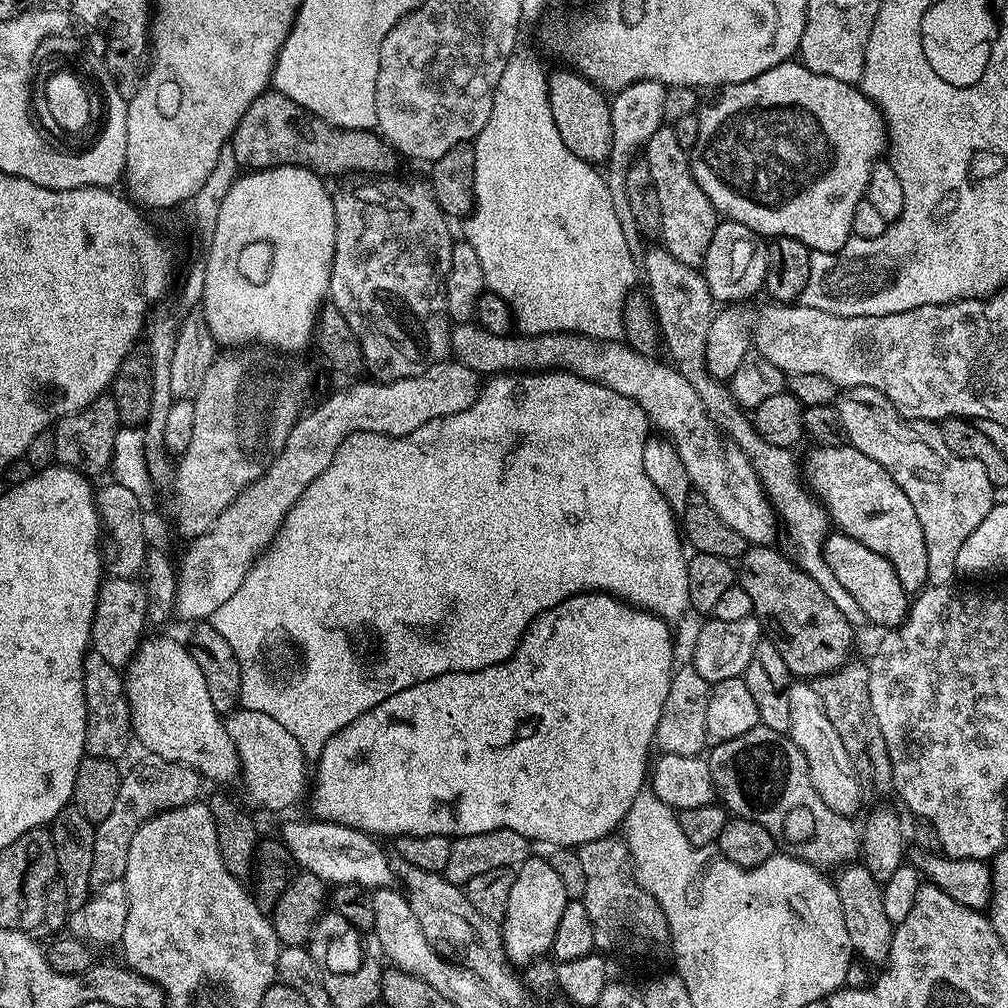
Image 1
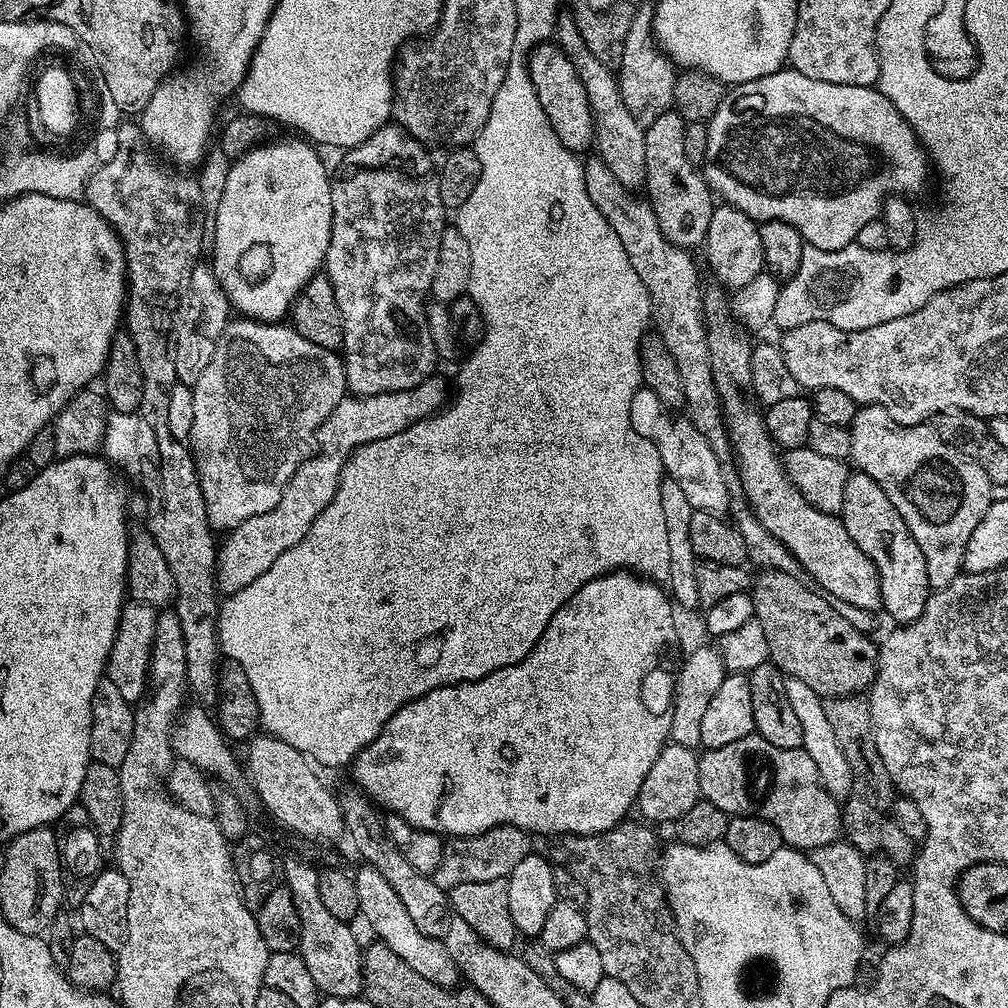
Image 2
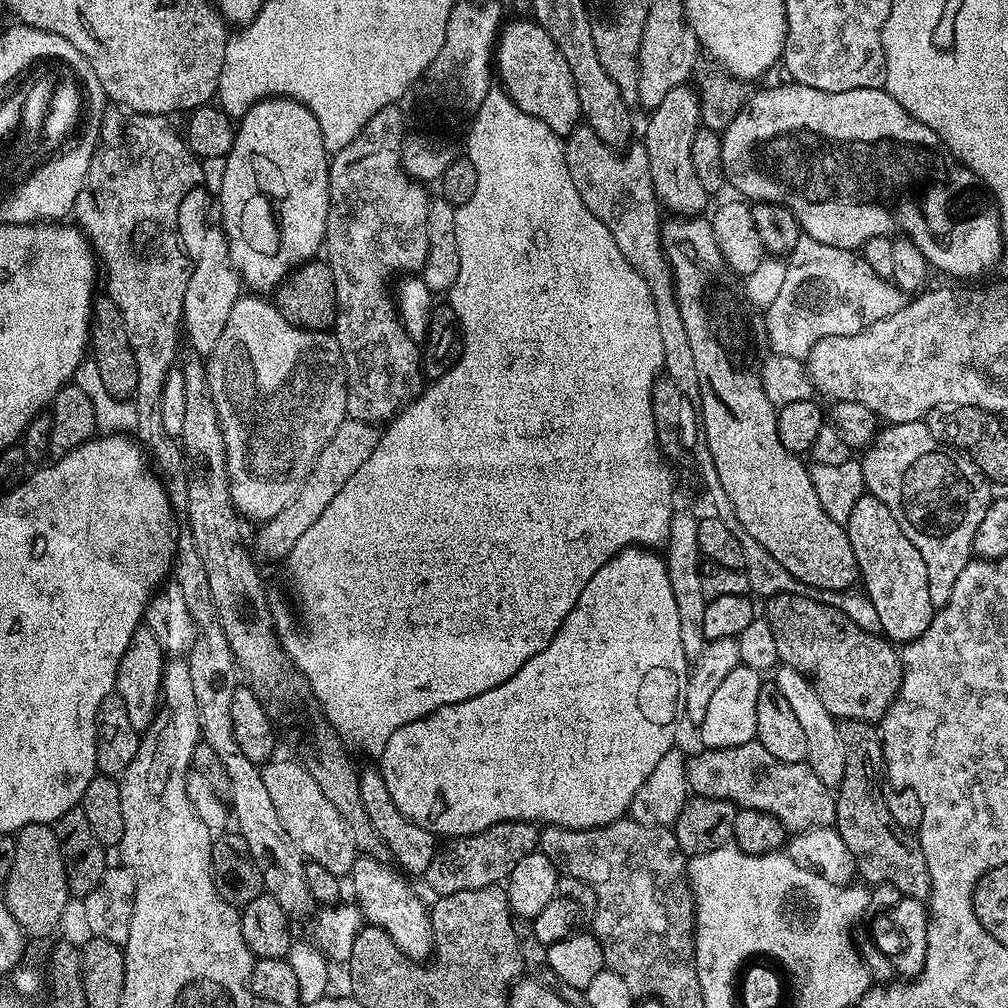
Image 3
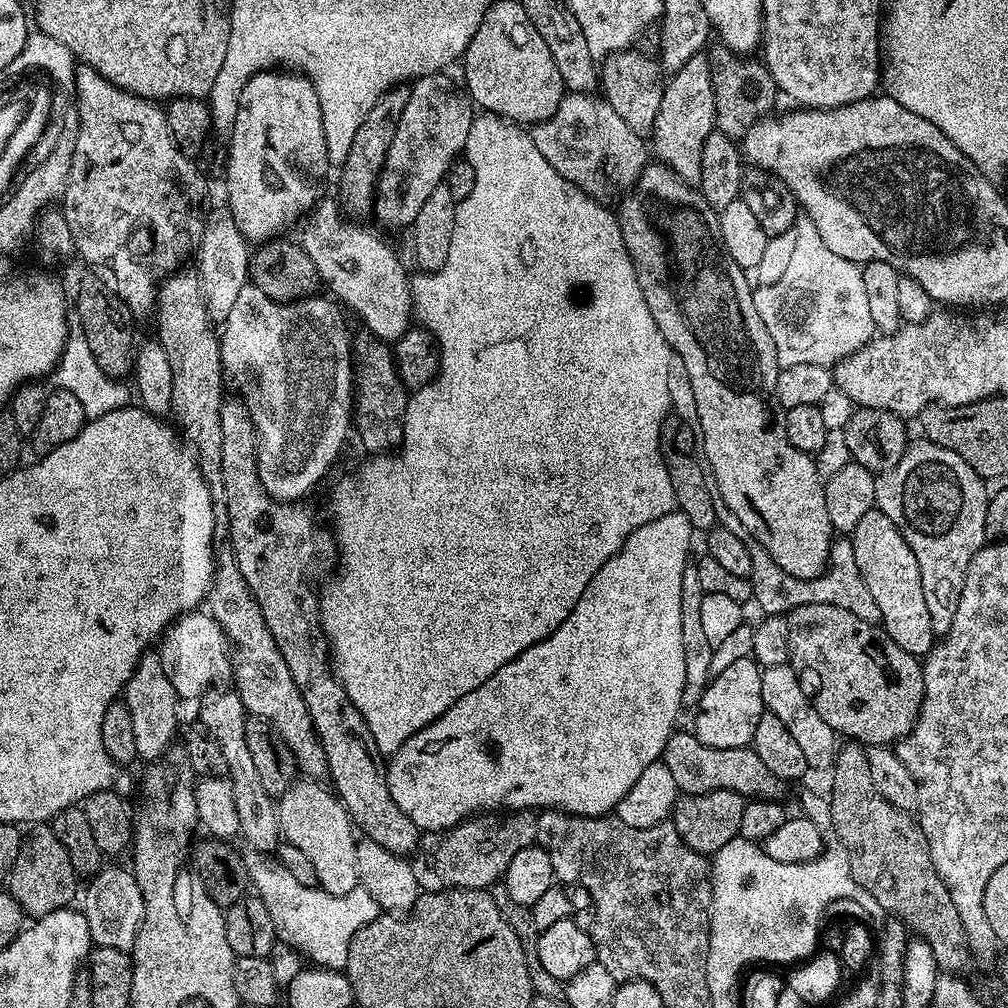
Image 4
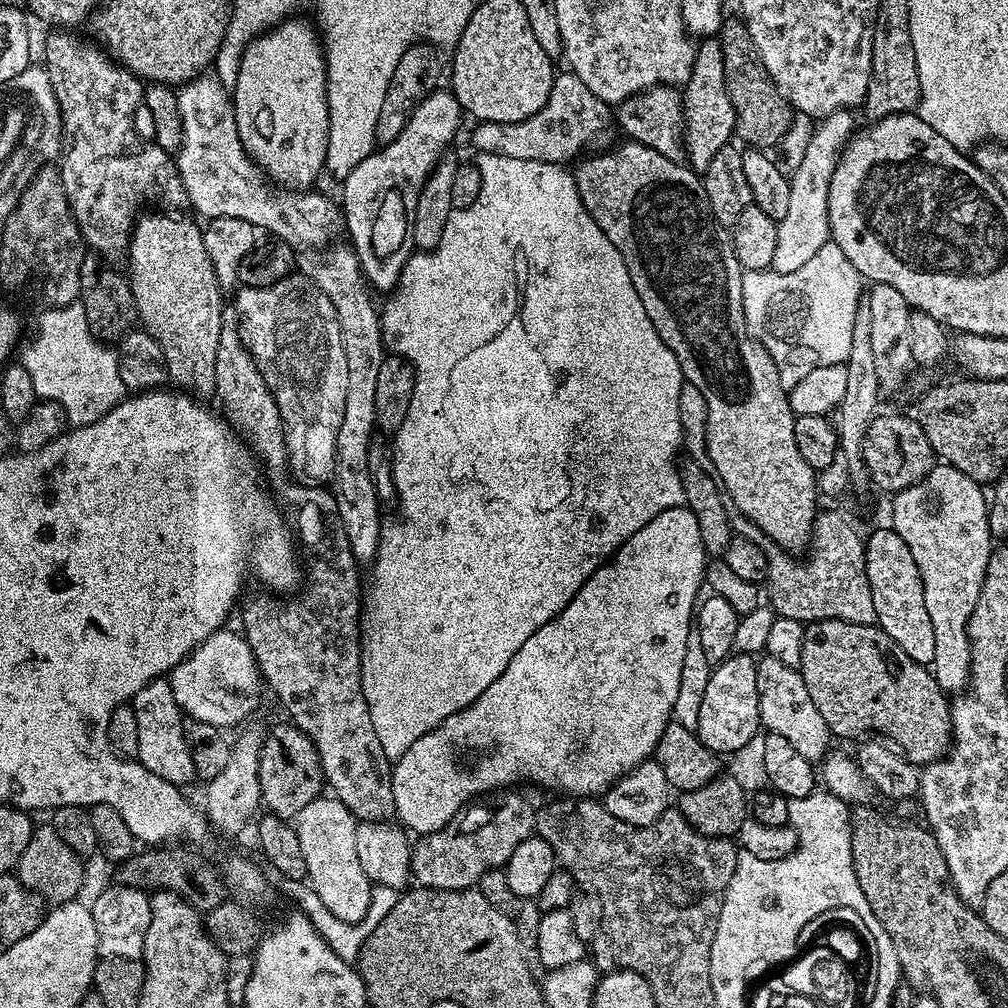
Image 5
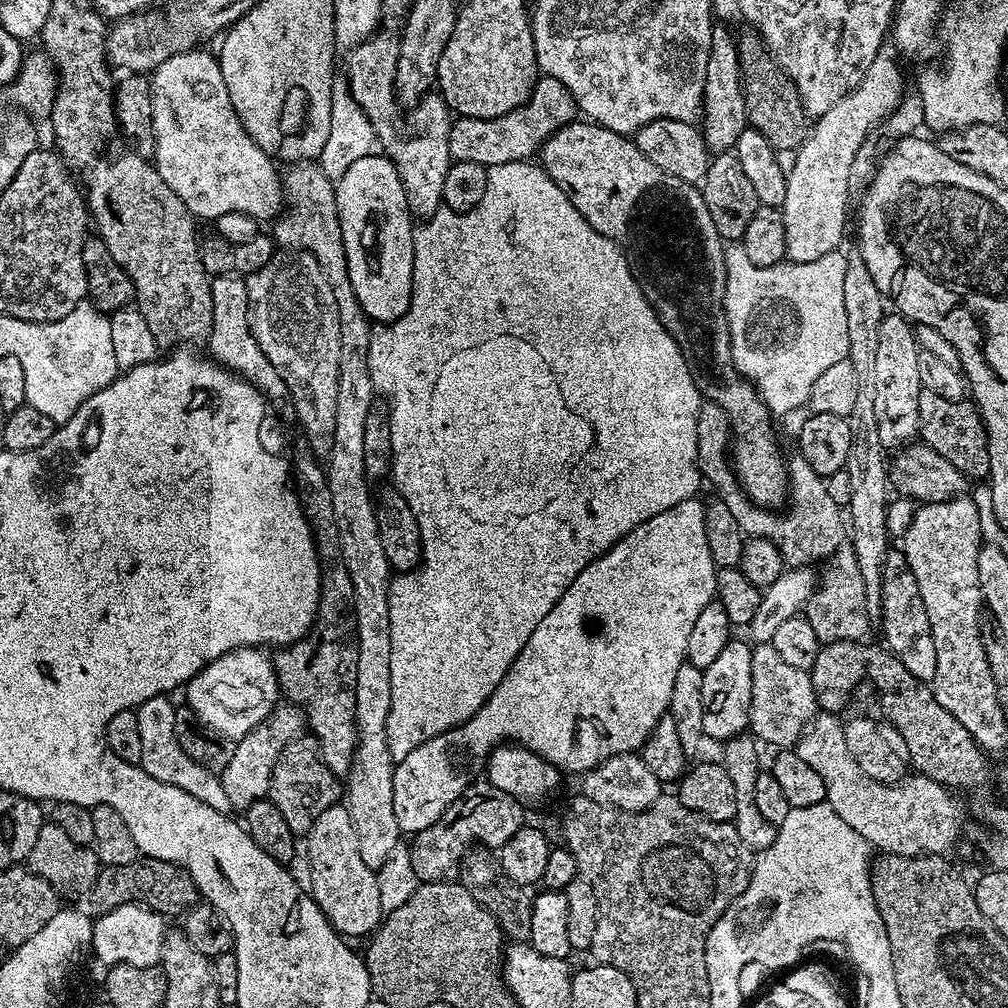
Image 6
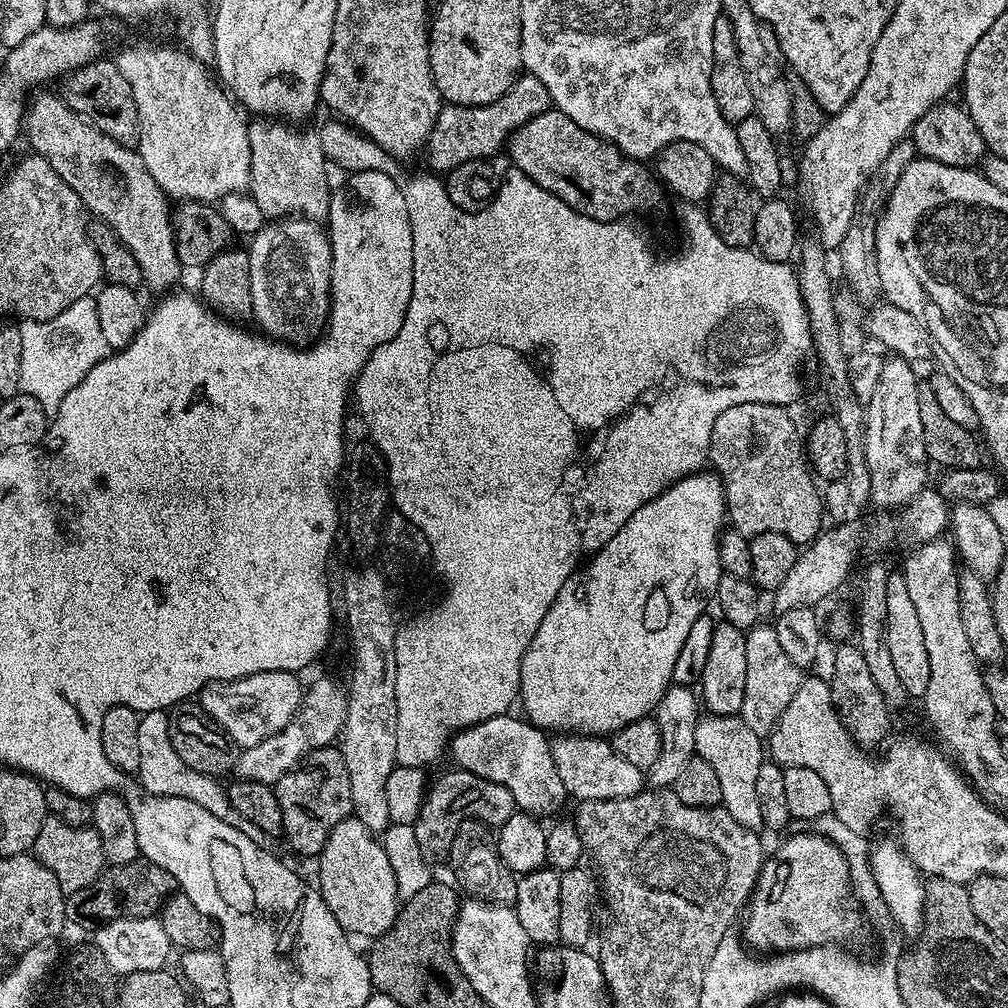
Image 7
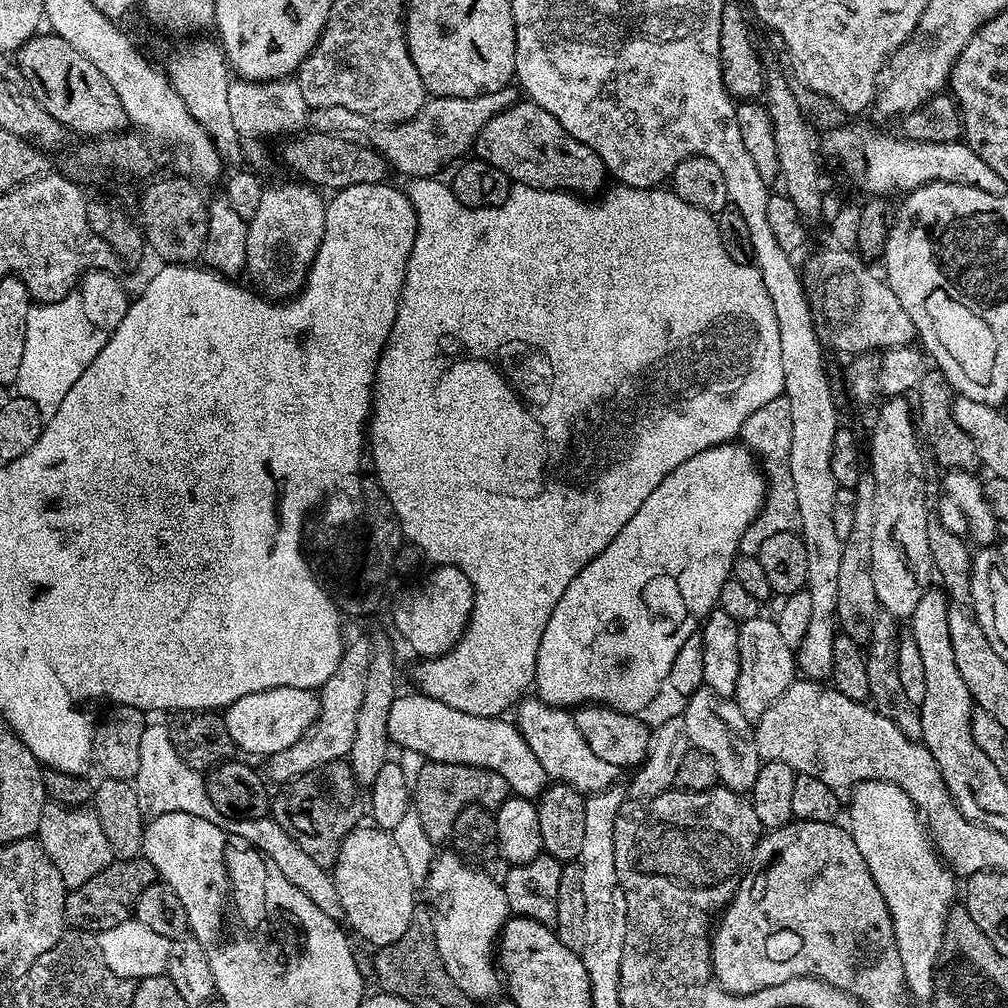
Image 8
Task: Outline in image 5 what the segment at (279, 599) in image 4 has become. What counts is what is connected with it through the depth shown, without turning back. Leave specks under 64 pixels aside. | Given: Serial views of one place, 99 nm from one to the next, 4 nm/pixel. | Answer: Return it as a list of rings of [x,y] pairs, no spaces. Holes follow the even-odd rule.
[[[232,306],[225,307],[222,314],[222,334],[218,334],[218,359],[214,362],[214,378],[216,379],[214,396],[215,399],[220,399],[219,411],[223,419],[239,433],[248,448],[249,446],[256,448],[257,454],[264,459],[270,475],[285,475],[288,454],[284,450],[284,427],[270,386],[266,386],[262,370],[258,370],[254,358],[242,342],[236,321],[236,310]],[[287,482],[280,488],[279,499],[292,500],[292,504],[296,508],[308,508],[305,512],[300,512],[296,516],[296,520],[300,523],[300,532],[305,536],[304,544],[308,547],[308,564],[306,560],[306,583],[303,585],[301,594],[297,600],[292,600],[289,604],[283,604],[280,600],[275,600],[272,596],[256,596],[244,608],[244,628],[242,627],[242,635],[247,640],[250,650],[254,654],[256,664],[260,668],[260,674],[265,685],[272,687],[274,695],[280,699],[282,707],[288,711],[288,716],[301,729],[303,735],[310,737],[314,742],[314,746],[318,750],[318,758],[320,765],[324,771],[324,779],[327,787],[330,789],[331,795],[343,802],[350,809],[352,815],[357,821],[378,820],[388,822],[396,816],[396,807],[394,806],[394,790],[392,789],[392,769],[393,765],[386,758],[386,754],[382,750],[382,742],[378,742],[378,734],[374,734],[374,722],[370,722],[370,710],[368,703],[364,697],[364,691],[360,685],[360,617],[362,615],[362,576],[360,580],[360,572],[358,569],[358,561],[354,558],[354,554],[350,550],[350,542],[346,538],[346,530],[340,521],[340,515],[336,512],[336,503],[332,497],[331,491],[325,490],[323,487],[305,488],[296,482]]]

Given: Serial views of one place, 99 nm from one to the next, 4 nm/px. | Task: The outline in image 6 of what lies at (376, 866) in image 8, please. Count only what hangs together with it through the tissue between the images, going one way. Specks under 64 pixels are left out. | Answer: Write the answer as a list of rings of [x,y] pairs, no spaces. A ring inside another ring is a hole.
[[[337,802],[333,808],[322,810],[314,822],[314,826],[306,833],[308,840],[308,876],[312,879],[310,895],[316,899],[317,906],[326,914],[333,928],[345,938],[352,936],[371,937],[380,926],[382,911],[379,904],[380,881],[377,873],[362,862],[362,854],[358,854],[358,834],[354,834],[354,822],[350,822],[350,814],[343,803]]]

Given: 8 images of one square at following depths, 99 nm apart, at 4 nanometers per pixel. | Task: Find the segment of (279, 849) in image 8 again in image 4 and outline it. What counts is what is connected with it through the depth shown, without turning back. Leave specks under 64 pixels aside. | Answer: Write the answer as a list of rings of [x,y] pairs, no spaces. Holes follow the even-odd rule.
[[[145,651],[134,674],[128,679],[128,685],[123,690],[122,702],[130,710],[137,757],[141,761],[148,760],[147,762],[156,762],[167,757],[168,747],[176,736],[178,697],[174,686],[170,686],[170,678],[166,678],[166,670],[162,670],[162,662],[155,651]]]

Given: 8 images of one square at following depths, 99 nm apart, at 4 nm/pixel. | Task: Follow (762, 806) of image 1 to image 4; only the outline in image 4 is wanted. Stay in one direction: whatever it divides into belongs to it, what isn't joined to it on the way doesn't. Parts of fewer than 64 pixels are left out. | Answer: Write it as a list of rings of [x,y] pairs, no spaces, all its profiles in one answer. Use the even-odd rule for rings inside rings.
[[[677,730],[666,742],[662,759],[666,766],[670,766],[677,789],[686,796],[706,794],[710,790],[734,790],[745,798],[780,800],[783,797],[785,785],[780,777],[766,770],[762,758],[758,758],[751,746],[718,750],[698,742],[691,731]]]

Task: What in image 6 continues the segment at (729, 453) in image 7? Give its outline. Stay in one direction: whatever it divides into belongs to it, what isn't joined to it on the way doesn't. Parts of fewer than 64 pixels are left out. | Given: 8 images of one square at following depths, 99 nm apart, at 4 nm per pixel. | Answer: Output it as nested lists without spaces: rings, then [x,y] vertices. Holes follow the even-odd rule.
[[[705,401],[701,405],[698,418],[698,442],[696,443],[697,464],[701,473],[701,477],[714,488],[713,492],[717,499],[726,503],[729,507],[730,514],[737,520],[738,526],[743,530],[744,534],[754,537],[766,538],[773,541],[776,546],[784,544],[784,540],[788,540],[788,544],[796,544],[796,536],[800,536],[800,540],[808,540],[808,554],[812,554],[812,561],[819,561],[823,556],[832,556],[840,547],[846,544],[846,516],[842,511],[842,506],[831,497],[828,483],[825,477],[820,476],[816,471],[811,469],[810,464],[798,454],[793,455],[789,459],[788,465],[788,494],[787,504],[783,510],[771,510],[759,507],[757,504],[749,500],[739,480],[736,477],[735,469],[730,465],[729,448],[732,442],[731,424],[725,411],[712,401]]]

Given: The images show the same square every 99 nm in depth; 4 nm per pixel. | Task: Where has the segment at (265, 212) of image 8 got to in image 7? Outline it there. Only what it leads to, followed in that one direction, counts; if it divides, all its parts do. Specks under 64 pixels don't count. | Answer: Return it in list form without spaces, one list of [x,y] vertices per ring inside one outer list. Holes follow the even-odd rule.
[[[276,218],[265,223],[263,228],[251,237],[252,245],[246,251],[250,258],[250,298],[252,299],[252,320],[260,323],[259,331],[263,335],[293,346],[308,346],[320,339],[328,327],[328,313],[332,306],[332,243],[328,240],[327,231],[315,220],[303,218]]]

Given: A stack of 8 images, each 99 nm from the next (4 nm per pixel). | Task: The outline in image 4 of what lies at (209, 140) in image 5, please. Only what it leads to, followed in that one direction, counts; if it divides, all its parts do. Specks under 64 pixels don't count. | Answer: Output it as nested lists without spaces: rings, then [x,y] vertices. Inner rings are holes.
[[[324,198],[308,213],[303,221],[304,229],[300,232],[298,243],[306,254],[314,261],[314,266],[320,275],[320,283],[333,292],[331,295],[345,309],[353,308],[360,315],[360,320],[365,324],[367,331],[377,340],[394,344],[401,339],[412,324],[412,296],[411,279],[403,264],[398,260],[395,252],[372,232],[359,228],[355,219],[345,216],[344,209],[335,199]]]

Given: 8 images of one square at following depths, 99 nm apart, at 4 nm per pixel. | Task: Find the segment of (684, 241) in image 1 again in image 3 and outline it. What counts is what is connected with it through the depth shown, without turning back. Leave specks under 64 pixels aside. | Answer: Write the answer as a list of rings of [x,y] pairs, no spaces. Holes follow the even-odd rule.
[[[680,84],[674,90],[670,90],[670,94],[666,94],[665,100],[657,106],[657,108],[651,109],[650,115],[652,116],[648,120],[648,125],[644,128],[644,137],[642,137],[642,143],[646,154],[650,158],[650,178],[652,179],[652,185],[656,191],[656,199],[665,209],[669,208],[669,213],[678,216],[698,216],[701,215],[705,210],[704,207],[707,206],[708,200],[710,200],[710,194],[706,190],[702,190],[702,182],[698,182],[698,174],[694,174],[694,162],[690,162],[690,142],[694,142],[694,134],[697,130],[702,127],[700,119],[700,100],[699,94],[695,87],[689,86],[688,84]]]

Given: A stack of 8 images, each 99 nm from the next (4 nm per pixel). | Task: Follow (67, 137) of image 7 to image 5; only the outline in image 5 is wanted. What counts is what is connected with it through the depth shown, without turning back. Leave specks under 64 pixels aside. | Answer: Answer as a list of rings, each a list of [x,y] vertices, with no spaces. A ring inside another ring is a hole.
[[[168,210],[156,211],[160,212],[152,212],[149,216],[141,215],[133,223],[128,237],[126,276],[136,300],[136,315],[143,331],[149,332],[154,342],[162,346],[162,358],[166,362],[169,381],[181,392],[197,398],[211,397],[216,390],[214,362],[218,359],[218,334],[222,334],[222,314],[226,301],[220,297],[222,289],[214,274],[210,254],[206,254],[201,225],[196,225],[197,221],[191,215],[180,216],[184,214],[173,214]]]

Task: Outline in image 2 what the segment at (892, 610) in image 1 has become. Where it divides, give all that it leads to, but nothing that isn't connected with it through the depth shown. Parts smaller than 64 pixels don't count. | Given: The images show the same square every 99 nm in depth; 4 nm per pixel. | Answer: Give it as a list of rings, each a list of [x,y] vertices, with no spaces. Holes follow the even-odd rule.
[[[715,287],[704,292],[710,366],[720,395],[720,407],[724,410],[730,448],[736,451],[736,468],[740,471],[740,488],[748,499],[747,507],[833,601],[861,608],[864,612],[879,613],[882,608],[880,575],[874,562],[858,550],[839,515],[831,516],[818,510],[800,493],[800,487],[789,478],[784,468],[777,445],[772,443],[768,427],[764,424],[764,412],[749,399],[752,387],[750,358],[754,344],[747,340],[749,337],[741,331],[732,315],[729,293],[723,287]]]

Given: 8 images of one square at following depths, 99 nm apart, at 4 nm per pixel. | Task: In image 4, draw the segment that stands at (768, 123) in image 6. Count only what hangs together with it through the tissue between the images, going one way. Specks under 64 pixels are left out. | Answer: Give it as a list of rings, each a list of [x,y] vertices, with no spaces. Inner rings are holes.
[[[711,43],[706,55],[715,94],[715,129],[732,139],[742,140],[757,121],[765,119],[773,111],[772,106],[778,97],[776,83],[763,61],[746,54],[740,55],[725,44]]]

